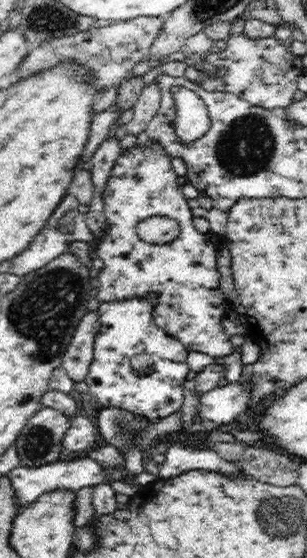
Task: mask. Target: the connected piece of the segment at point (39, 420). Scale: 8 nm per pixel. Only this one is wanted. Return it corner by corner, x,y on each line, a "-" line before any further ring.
41,408
17,438
21,466
41,467
59,461
62,439
71,427
71,418
53,408

